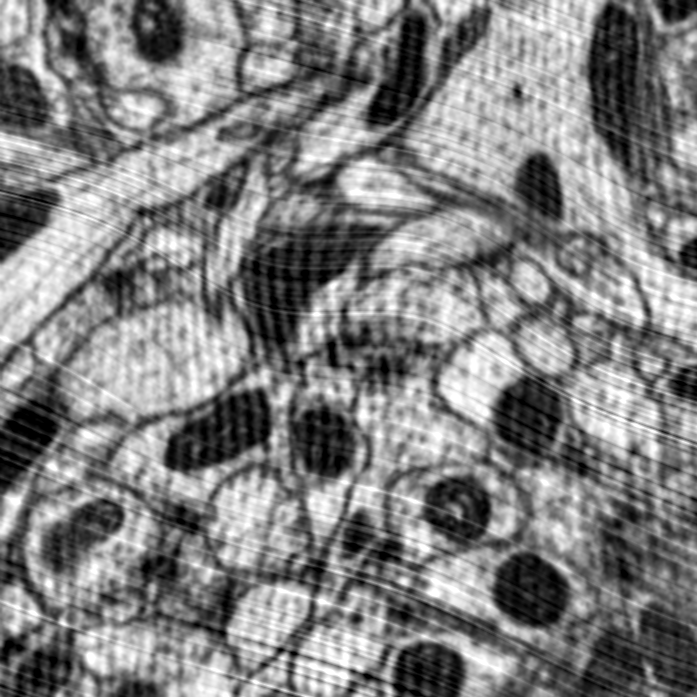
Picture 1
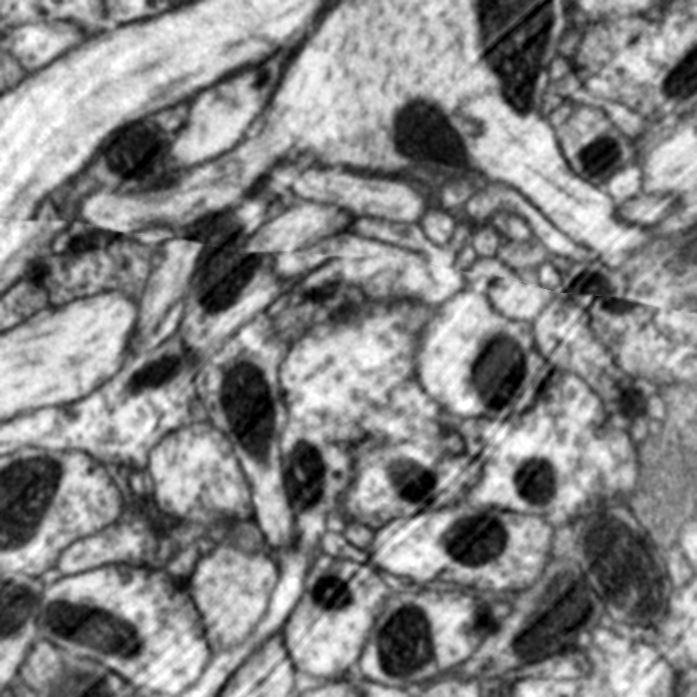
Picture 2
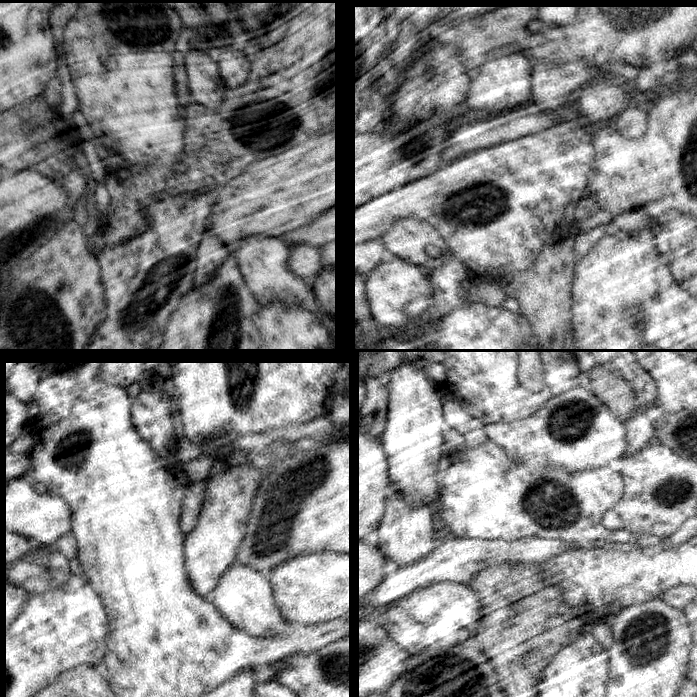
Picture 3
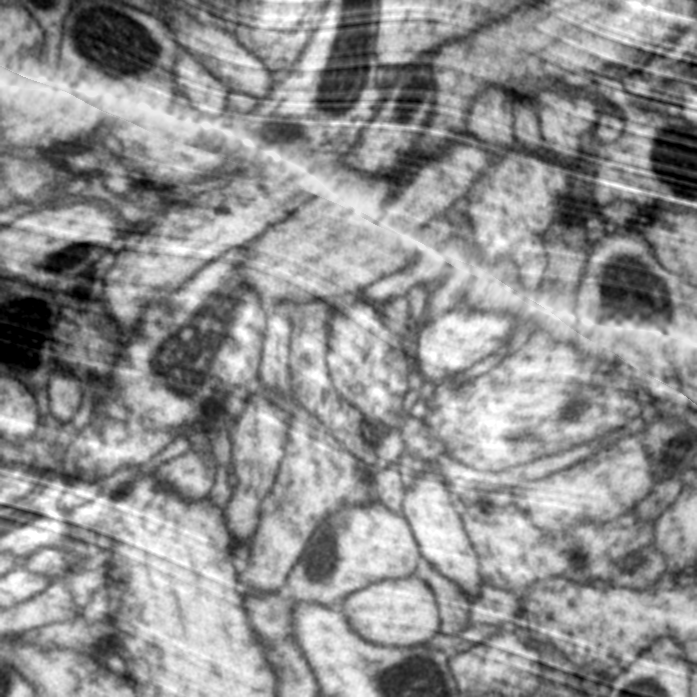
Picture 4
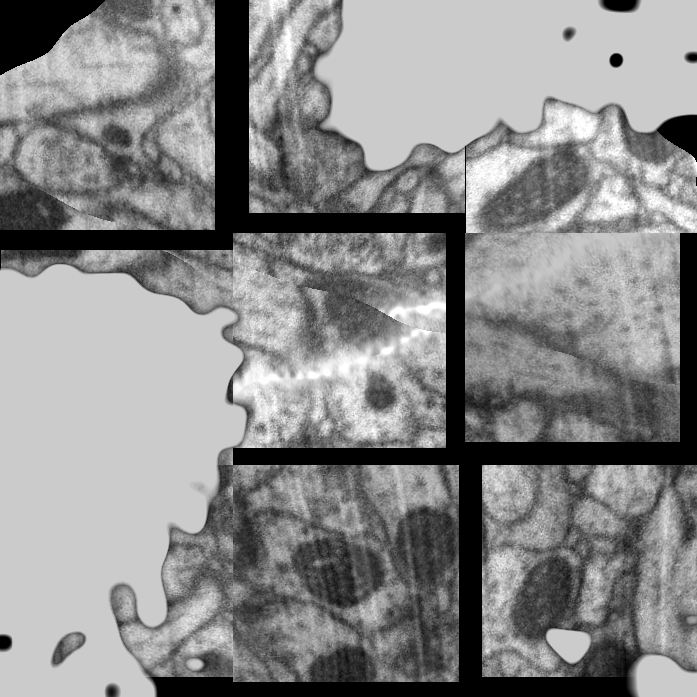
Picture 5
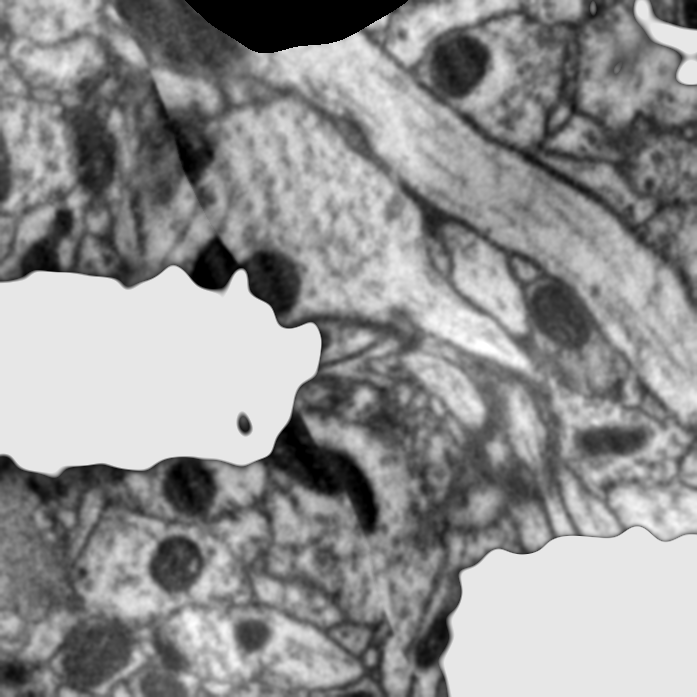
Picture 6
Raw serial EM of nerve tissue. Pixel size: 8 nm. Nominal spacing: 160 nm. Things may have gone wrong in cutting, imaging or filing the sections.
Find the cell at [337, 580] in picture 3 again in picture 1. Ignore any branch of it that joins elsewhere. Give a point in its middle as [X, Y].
[348, 643]

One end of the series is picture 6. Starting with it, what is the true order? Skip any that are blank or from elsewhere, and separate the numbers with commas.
6, 2, 1, 5, 4, 3

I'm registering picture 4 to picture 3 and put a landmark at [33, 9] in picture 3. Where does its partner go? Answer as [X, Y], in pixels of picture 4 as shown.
[19, 52]

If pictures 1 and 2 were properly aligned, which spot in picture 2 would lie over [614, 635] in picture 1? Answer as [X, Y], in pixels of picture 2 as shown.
[569, 554]

